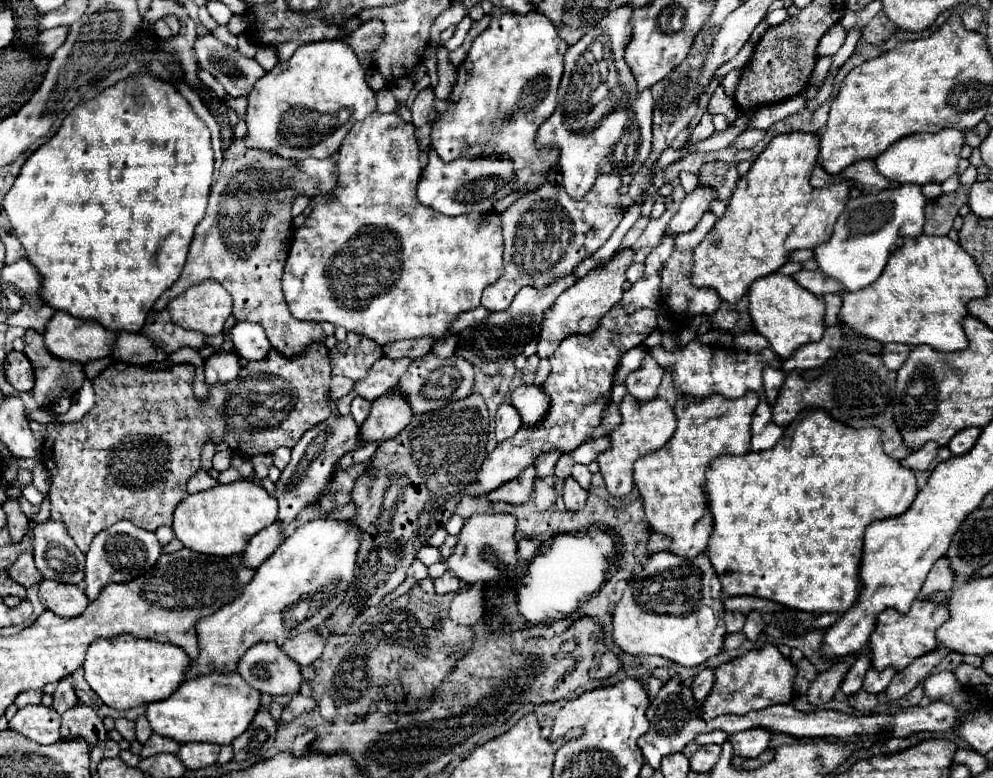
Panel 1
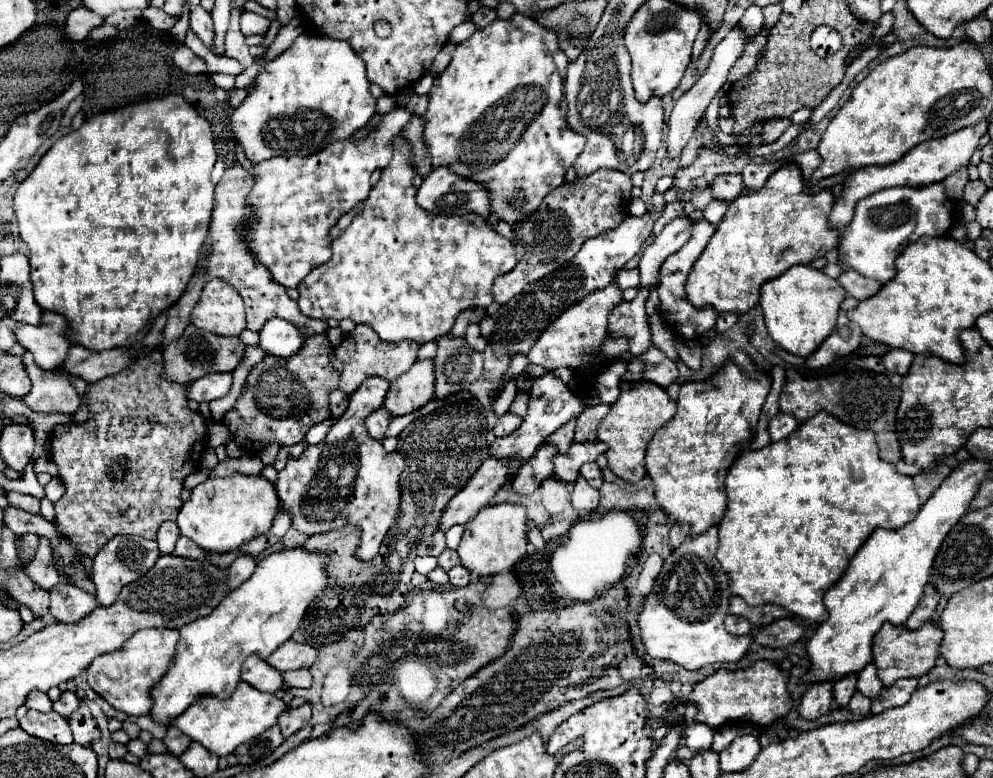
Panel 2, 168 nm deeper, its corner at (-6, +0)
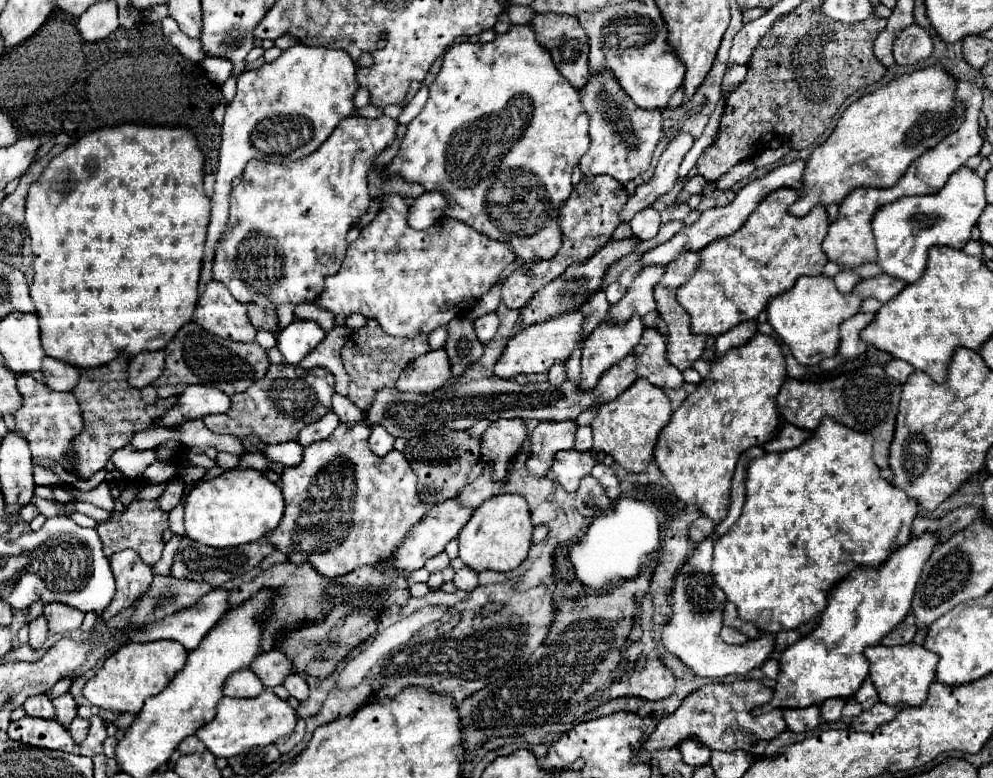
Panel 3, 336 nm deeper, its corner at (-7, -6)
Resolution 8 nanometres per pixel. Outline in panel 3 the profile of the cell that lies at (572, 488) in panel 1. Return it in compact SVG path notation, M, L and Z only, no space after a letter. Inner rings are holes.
M586 475L576 491L576 509L584 517L596 517L598 513L604 513L612 501L608 499L604 487L592 477Z

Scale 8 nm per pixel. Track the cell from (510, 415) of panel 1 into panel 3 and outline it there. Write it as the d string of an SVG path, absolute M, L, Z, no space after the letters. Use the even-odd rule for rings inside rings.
M498 419L488 425L480 437L480 461L492 463L494 481L504 481L510 463L514 463L526 441L528 429L522 419Z

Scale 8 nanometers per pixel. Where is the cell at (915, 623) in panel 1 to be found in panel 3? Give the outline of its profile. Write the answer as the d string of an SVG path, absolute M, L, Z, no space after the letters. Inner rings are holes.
M916 643L898 645L898 647L874 645L864 649L864 657L870 663L870 679L882 703L920 707L926 701L928 687L934 681L934 667L938 663L938 657L930 655L930 651L926 651L922 645Z

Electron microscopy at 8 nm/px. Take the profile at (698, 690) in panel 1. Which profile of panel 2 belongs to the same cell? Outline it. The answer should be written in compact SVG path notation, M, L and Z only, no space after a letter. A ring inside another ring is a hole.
M689 703L687 711L685 711L685 739L687 739L687 747L695 753L705 751L711 747L713 743L713 729L703 725L703 723L695 723L695 713L697 713L697 705Z

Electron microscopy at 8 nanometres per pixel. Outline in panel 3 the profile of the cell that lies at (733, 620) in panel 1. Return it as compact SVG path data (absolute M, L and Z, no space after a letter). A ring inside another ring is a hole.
M722 627L722 633L720 635L722 635L722 639L726 643L732 643L732 645L742 645L742 643L748 641L746 635L742 635L738 629L732 629L732 627Z

